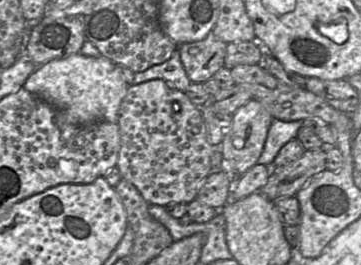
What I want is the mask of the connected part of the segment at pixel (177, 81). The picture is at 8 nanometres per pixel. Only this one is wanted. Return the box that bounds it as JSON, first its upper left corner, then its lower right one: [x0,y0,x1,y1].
[133,48,191,92]

